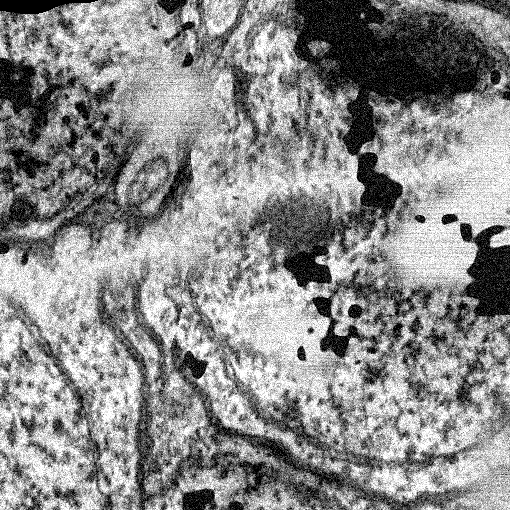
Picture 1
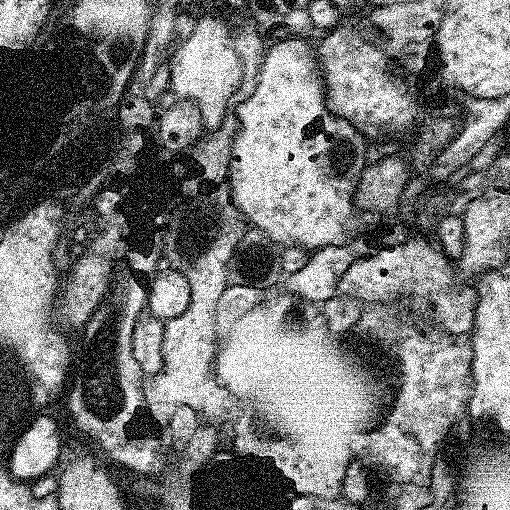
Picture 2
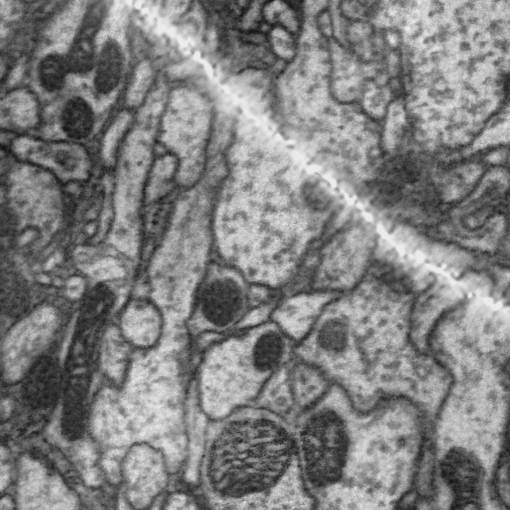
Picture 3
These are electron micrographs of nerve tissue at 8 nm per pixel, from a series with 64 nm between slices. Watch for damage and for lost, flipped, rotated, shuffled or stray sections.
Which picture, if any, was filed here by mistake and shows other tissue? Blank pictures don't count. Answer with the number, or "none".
1

